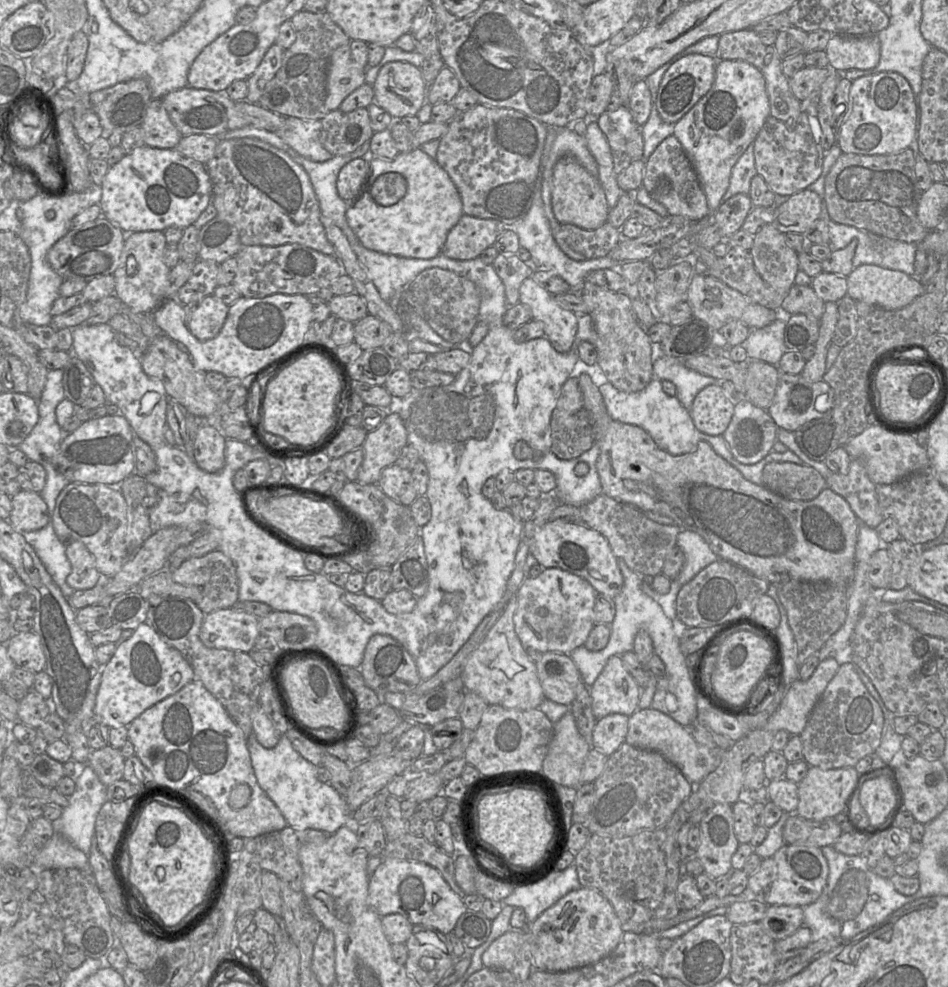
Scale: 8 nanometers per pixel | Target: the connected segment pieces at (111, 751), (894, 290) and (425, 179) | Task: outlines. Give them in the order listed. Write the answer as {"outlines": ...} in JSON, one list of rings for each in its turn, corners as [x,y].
{"outlines":[[[[107,745],[90,753],[88,765],[94,770],[99,780],[105,786],[109,786],[115,781],[123,779],[125,760],[120,749]]],[[[873,264],[854,268],[846,278],[852,299],[889,310],[903,308],[927,291],[917,277]]],[[[420,148],[399,153],[393,159],[372,157],[359,194],[347,202],[347,222],[364,247],[404,258],[432,259],[440,255],[448,232],[464,214],[454,182]]]]}

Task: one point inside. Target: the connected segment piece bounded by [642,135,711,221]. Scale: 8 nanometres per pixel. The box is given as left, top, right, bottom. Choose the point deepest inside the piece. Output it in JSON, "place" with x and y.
{"place":[669,178]}

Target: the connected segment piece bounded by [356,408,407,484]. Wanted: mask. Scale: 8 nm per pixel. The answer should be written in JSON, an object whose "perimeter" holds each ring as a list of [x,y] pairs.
{"perimeter":[[[388,409],[388,415],[373,431],[367,433],[361,446],[363,461],[358,468],[357,480],[362,484],[377,484],[382,471],[395,463],[407,445],[407,431],[397,411]]]}

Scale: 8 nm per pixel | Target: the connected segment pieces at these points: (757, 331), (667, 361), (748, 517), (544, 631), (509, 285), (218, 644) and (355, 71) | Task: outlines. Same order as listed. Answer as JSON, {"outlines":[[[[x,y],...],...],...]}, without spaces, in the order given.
{"outlines":[[[[779,315],[771,324],[751,329],[742,344],[747,351],[747,360],[761,360],[778,366],[783,354],[788,351],[784,343],[786,318],[791,315]]],[[[656,354],[653,361],[653,379],[669,380],[676,386],[676,397],[690,411],[696,395],[708,385],[721,381],[688,368],[684,359]]],[[[578,371],[578,385],[584,406],[590,413],[595,442],[600,447],[596,468],[605,495],[641,511],[656,511],[672,518],[683,530],[701,535],[719,559],[743,568],[752,575],[779,584],[790,579],[825,582],[848,589],[854,579],[855,548],[859,520],[849,503],[830,488],[809,501],[785,498],[766,486],[754,484],[704,440],[690,453],[672,455],[657,446],[650,434],[636,425],[613,420],[607,413],[599,387],[589,375]]],[[[545,568],[537,578],[526,577],[519,587],[514,625],[517,637],[524,648],[541,653],[570,654],[584,646],[594,620],[597,592],[584,578],[560,568]]],[[[499,254],[492,265],[504,284],[508,307],[514,306],[519,302],[522,282],[530,277],[533,271],[514,254]]],[[[225,608],[205,614],[199,638],[209,648],[249,653],[259,632],[259,619],[242,610]]],[[[349,44],[340,46],[332,52],[327,72],[327,111],[339,109],[342,101],[365,83],[365,71],[365,67],[352,59]]]]}

